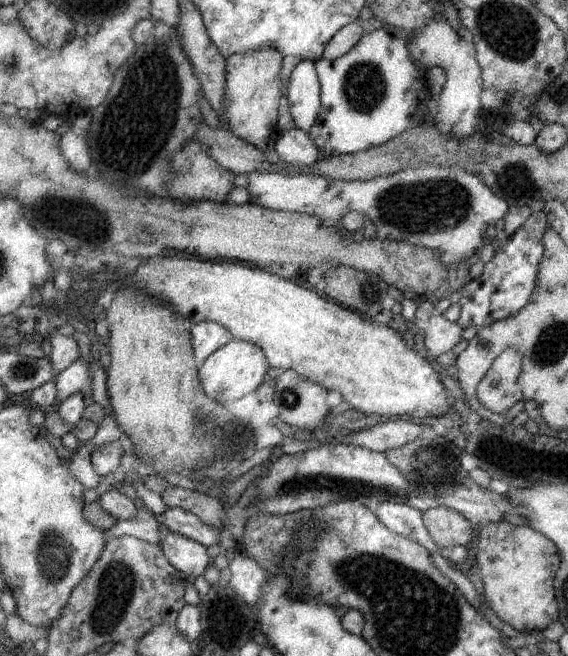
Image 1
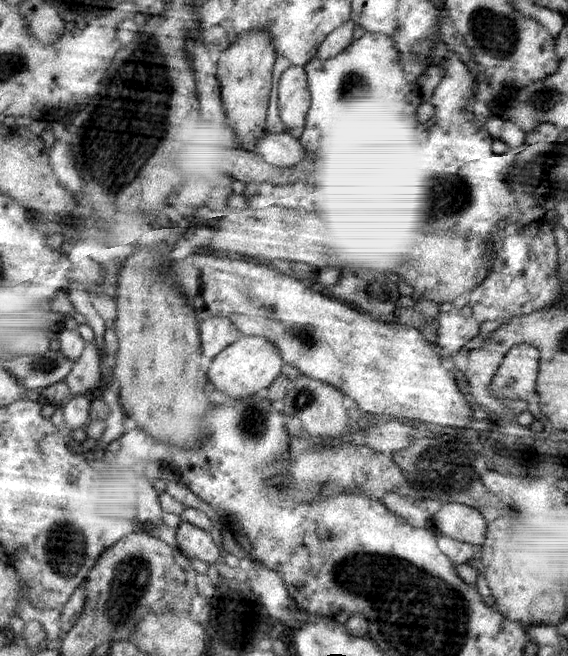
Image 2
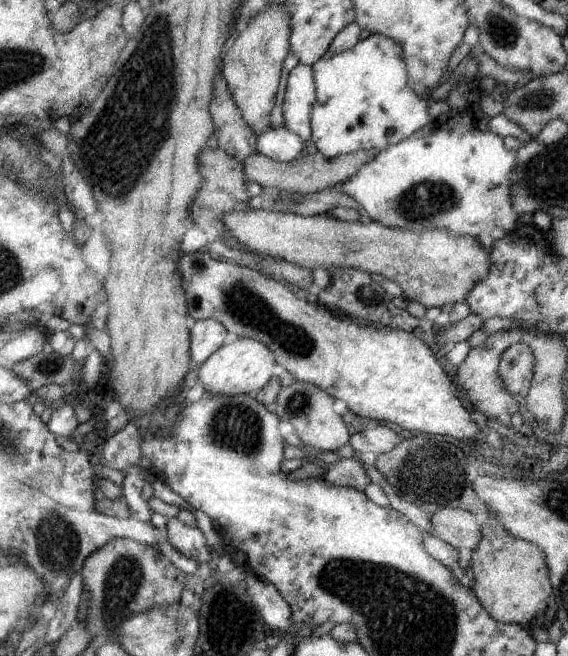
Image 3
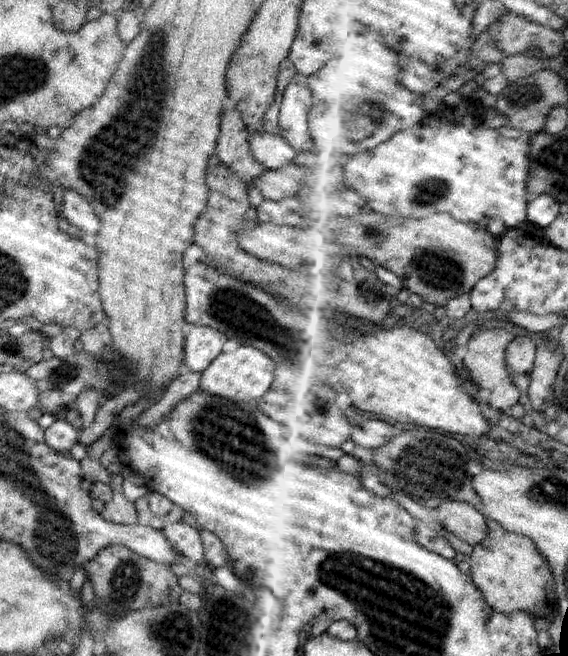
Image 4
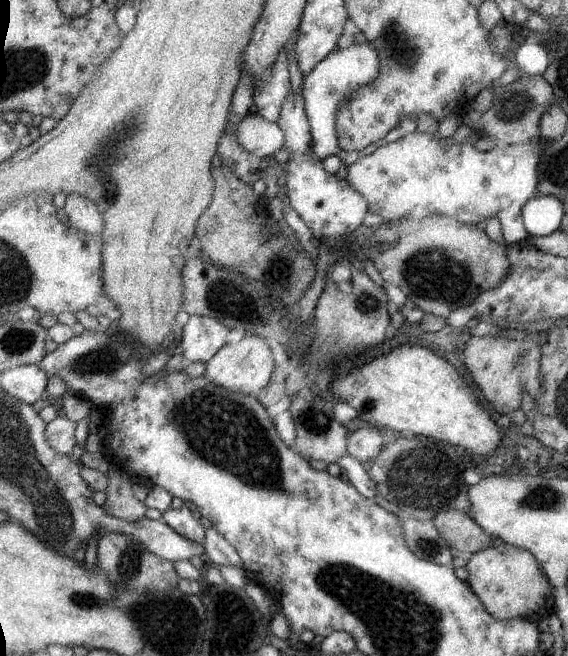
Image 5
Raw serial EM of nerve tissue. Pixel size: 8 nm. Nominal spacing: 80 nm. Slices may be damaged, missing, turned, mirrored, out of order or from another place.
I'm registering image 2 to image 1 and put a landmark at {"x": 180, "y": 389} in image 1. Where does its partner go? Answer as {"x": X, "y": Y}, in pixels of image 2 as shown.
{"x": 189, "y": 386}

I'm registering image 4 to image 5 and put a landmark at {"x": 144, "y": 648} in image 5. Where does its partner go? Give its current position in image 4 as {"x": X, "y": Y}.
{"x": 143, "y": 655}

